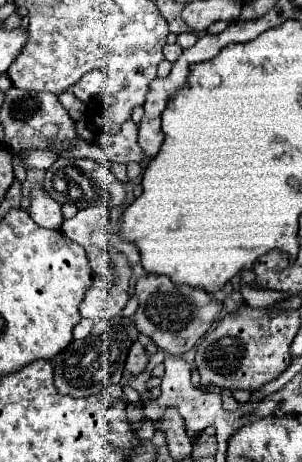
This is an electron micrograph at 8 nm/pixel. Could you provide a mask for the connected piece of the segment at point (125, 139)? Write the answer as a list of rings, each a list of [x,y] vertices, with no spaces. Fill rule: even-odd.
[[[126,121],[122,129],[104,139],[104,153],[112,163],[128,165],[132,161],[142,163],[146,159],[144,151],[138,145],[138,127],[132,121]]]

